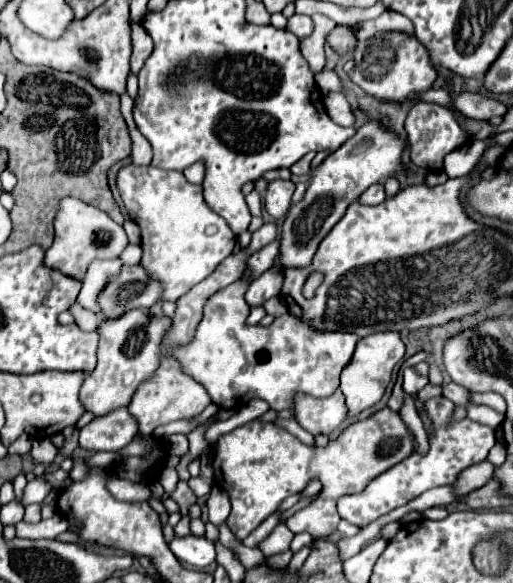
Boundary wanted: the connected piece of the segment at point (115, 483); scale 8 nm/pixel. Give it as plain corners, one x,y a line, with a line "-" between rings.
111,476
107,482
109,492
121,500
121,502
147,502
153,498
153,492
149,490
149,486
143,484
135,484
131,480
123,480
123,478
115,478

